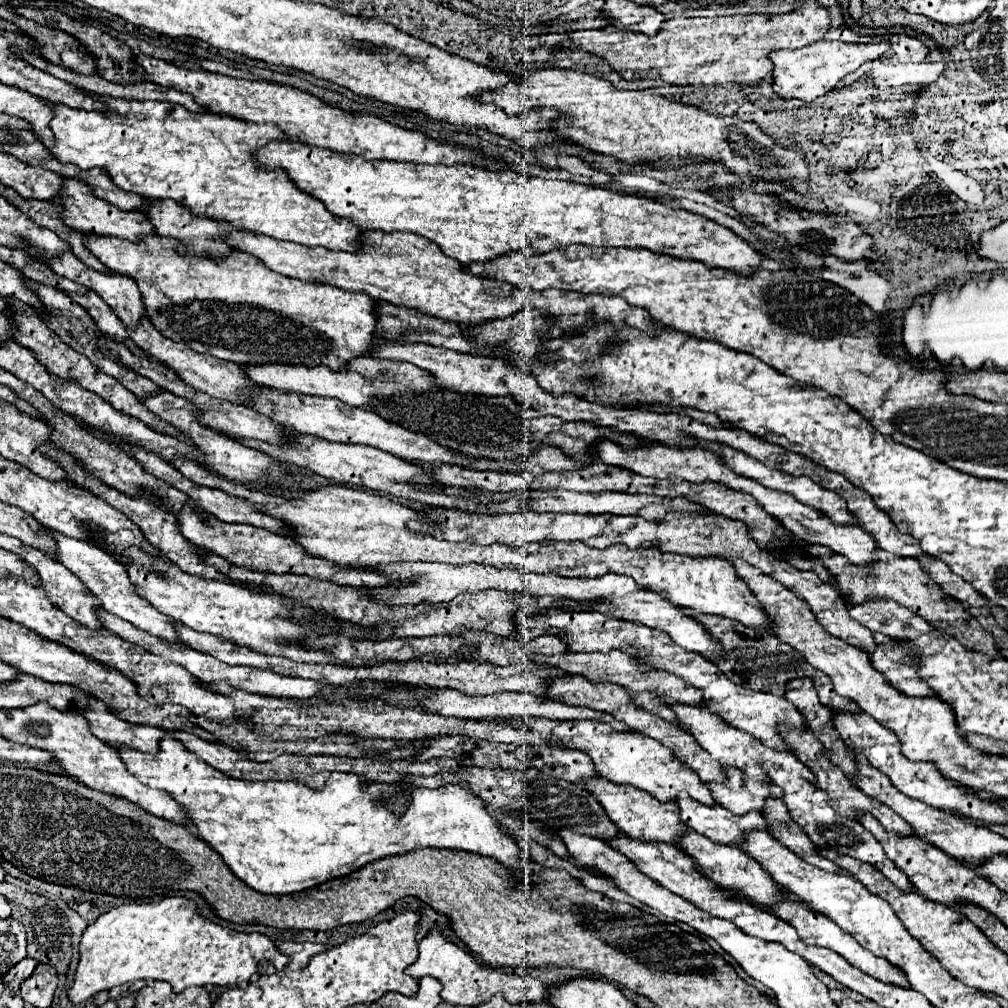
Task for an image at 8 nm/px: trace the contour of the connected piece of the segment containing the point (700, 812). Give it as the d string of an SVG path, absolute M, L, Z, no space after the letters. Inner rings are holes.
M678 796L678 808L682 820L692 830L718 844L744 846L748 832L768 830L762 812L748 812L744 816L736 816L730 810L722 808L720 804L710 808L698 804L696 800L690 800L690 796Z

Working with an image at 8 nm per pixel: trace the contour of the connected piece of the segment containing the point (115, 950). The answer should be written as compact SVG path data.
M170 896L160 902L118 906L104 912L84 930L80 964L68 998L74 1004L84 1004L100 990L110 990L130 980L166 980L174 992L206 984L234 988L240 986L240 982L250 982L258 972L258 960L264 958L270 960L276 970L282 970L290 960L278 952L266 934L236 932L204 918L198 904L190 898Z

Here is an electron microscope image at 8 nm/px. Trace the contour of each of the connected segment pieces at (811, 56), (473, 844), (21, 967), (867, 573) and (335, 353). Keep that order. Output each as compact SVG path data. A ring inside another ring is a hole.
M818 40L818 44L810 44L806 48L796 50L778 50L770 52L774 62L774 92L782 98L800 98L812 102L814 98L834 90L840 80L860 68L868 60L882 58L882 54L890 48L890 42L872 42L872 44L848 44L848 42L828 42Z
M170 736L162 738L158 756L148 756L134 750L120 750L120 758L126 762L128 770L144 784L166 790L174 800L178 800L190 812L190 818L196 826L196 836L206 840L222 856L230 870L242 878L242 882L262 894L302 892L326 880L346 876L368 862L424 846L466 850L490 856L510 870L516 884L528 884L534 878L534 872L530 870L528 860L524 860L524 852L518 846L516 838L502 830L500 822L486 812L486 804L482 804L482 800L474 796L474 792L466 792L466 788L456 784L448 784L436 790L412 784L406 784L404 788L380 786L366 784L364 780L360 780L360 776L338 772L326 772L324 788L316 790L306 788L306 784L298 784L296 780L270 780L266 784L254 784L246 780L234 780L232 776L210 768L204 760L196 758L192 752L186 752L180 740L174 740ZM392 794L394 798L406 800L402 814L396 814L394 806L388 804L392 800Z
M24 958L24 960L20 960L20 962L12 968L12 974L14 974L14 978L18 978L18 980L26 980L26 978L34 972L36 966L38 966L38 960L28 960L28 958Z
M798 540L796 544L804 546L804 552L810 556L822 556L824 566L838 580L840 590L852 596L852 604L862 604L866 600L878 600L878 598L894 600L894 602L902 604L904 608L910 608L914 614L922 616L924 620L928 620L936 630L958 638L964 648L982 652L986 656L1000 656L1000 650L994 642L994 636L990 632L986 632L974 616L970 616L966 610L960 610L958 602L946 604L946 600L944 600L946 596L944 596L942 588L938 588L938 584L934 584L934 580L930 580L930 576L926 576L926 572L922 572L918 560L896 558L896 560L874 564L872 568L858 568L858 566L850 564L846 558L838 556L836 552L830 552L830 548L826 548L826 546L808 544L804 540Z
M90 236L86 246L106 268L136 280L148 318L162 336L182 342L200 354L212 354L238 366L298 364L314 368L316 364L322 364L330 370L342 372L352 358L370 356L376 346L386 344L386 340L376 334L374 300L366 296L366 292L342 292L342 288L330 284L310 284L282 276L246 252L234 252L216 262L178 252L176 248L182 244L176 240L162 240L162 236L148 236L142 244L110 236Z

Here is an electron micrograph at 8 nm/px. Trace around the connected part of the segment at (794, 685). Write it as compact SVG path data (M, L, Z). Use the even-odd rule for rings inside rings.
M796 678L786 684L786 700L790 700L802 714L812 714L808 720L818 720L820 700L814 692L814 684L810 678Z

